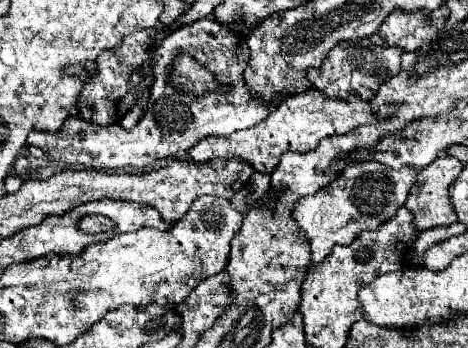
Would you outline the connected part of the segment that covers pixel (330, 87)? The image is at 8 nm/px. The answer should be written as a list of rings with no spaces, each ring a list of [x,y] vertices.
[[[368,39],[342,41],[330,51],[330,57],[322,65],[322,69],[312,69],[308,73],[308,79],[318,91],[332,99],[346,99],[350,91],[356,91],[362,99],[370,101],[380,85],[386,83],[386,79],[398,75],[402,53],[404,51],[400,47],[378,47],[372,45]]]

